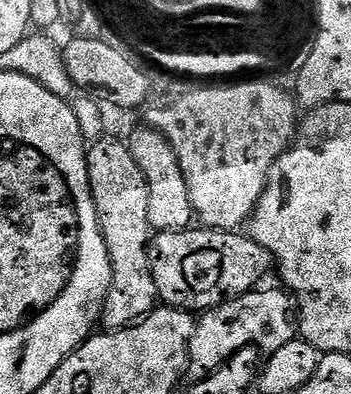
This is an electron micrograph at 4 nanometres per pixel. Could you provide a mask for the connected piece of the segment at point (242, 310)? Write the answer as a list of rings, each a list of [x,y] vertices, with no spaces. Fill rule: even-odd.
[[[255,289],[249,291],[247,295],[239,295],[237,299],[227,299],[226,302],[221,303],[219,307],[211,307],[210,310],[201,312],[196,319],[196,330],[193,337],[189,341],[190,357],[188,360],[188,371],[189,374],[194,374],[194,377],[202,377],[207,373],[214,371],[217,367],[221,367],[223,363],[228,362],[234,354],[240,349],[245,347],[257,347],[259,352],[265,353],[266,355],[271,355],[276,353],[276,349],[280,349],[283,345],[288,345],[288,341],[299,338],[300,335],[300,312],[298,309],[297,298],[289,290],[281,289],[282,291],[262,291],[263,289]]]

